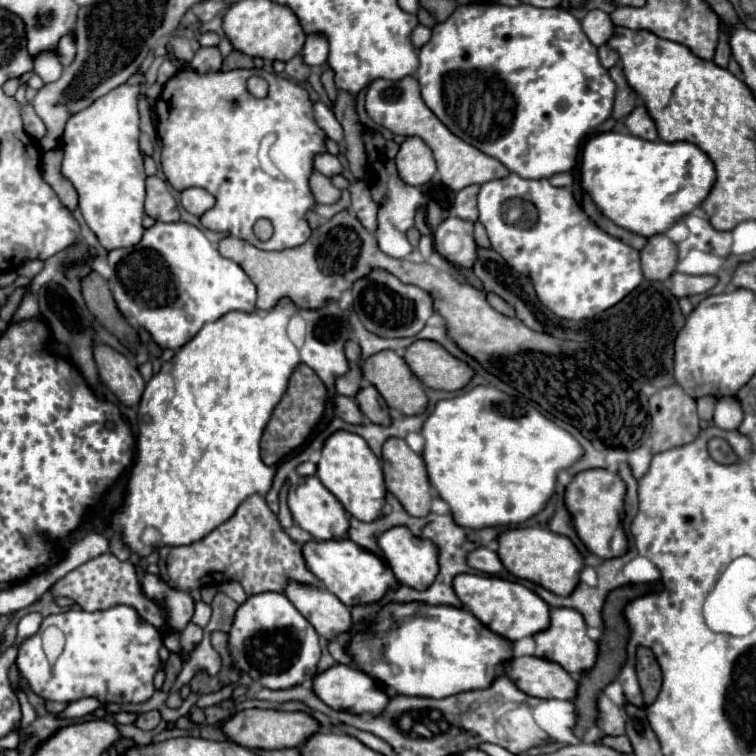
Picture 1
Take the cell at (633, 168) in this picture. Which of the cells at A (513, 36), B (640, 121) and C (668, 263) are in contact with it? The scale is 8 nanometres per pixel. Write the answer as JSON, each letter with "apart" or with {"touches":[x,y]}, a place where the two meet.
{"A":{"touches":[578,157]},"B":{"touches":[641,137]},"C":{"touches":[656,233]}}

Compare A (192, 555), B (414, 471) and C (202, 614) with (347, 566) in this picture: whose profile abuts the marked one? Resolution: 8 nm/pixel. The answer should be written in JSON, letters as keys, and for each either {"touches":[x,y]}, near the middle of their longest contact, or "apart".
{"A":{"touches":[306,566]},"B":"apart","C":"apart"}

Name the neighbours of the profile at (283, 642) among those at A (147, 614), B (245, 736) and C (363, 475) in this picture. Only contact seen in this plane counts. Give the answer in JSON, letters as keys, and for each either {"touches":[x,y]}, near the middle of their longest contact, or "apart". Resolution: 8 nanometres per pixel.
{"A":"apart","B":"apart","C":"apart"}

